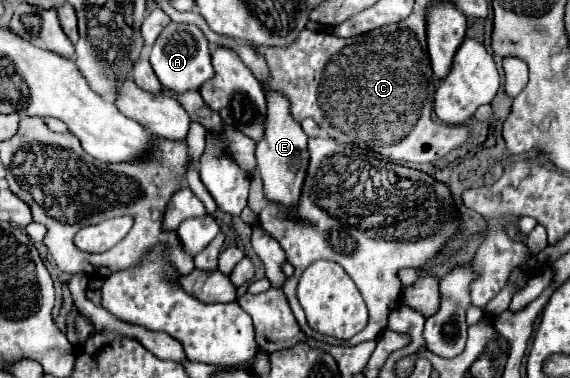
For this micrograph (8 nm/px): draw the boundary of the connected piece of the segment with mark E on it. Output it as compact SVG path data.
M261 82L267 94L267 120L263 138L257 142L257 170L263 178L265 196L273 202L293 206L299 200L301 184L307 166L307 134L289 112L289 100L281 92L269 92L267 82Z

